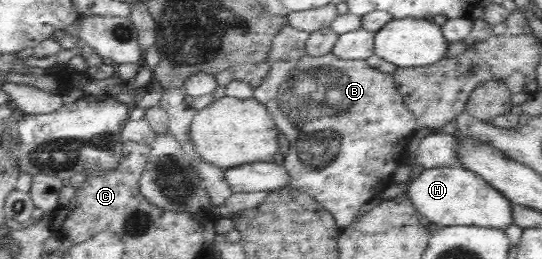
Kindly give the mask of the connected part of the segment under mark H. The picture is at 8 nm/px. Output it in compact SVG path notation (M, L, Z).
M462 165L424 170L409 185L406 194L418 213L440 228L480 227L506 233L514 225L512 203L508 198Z

